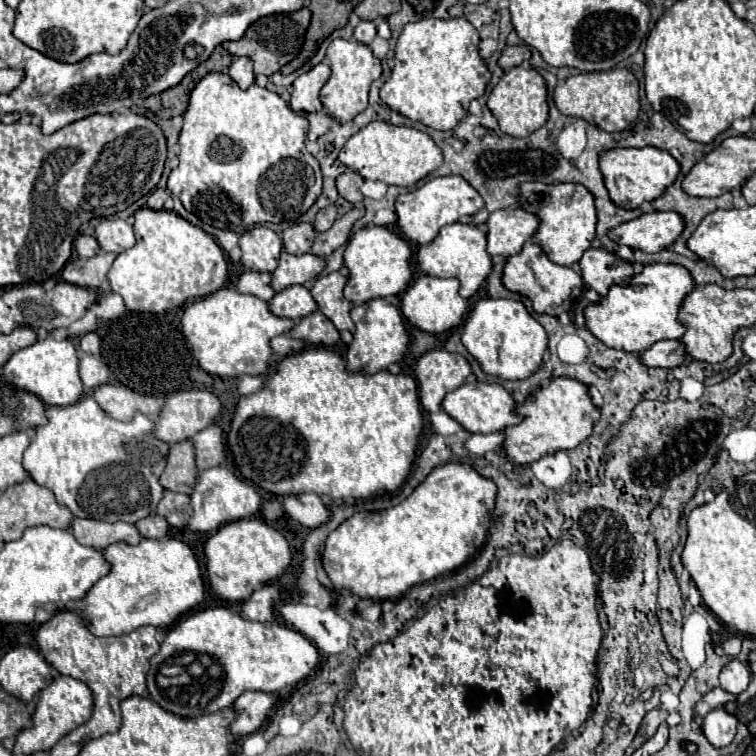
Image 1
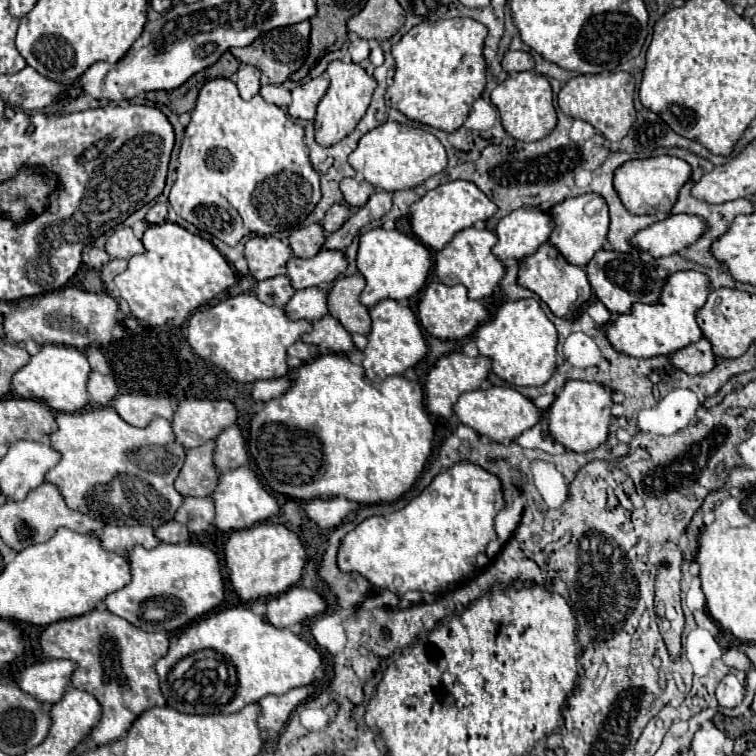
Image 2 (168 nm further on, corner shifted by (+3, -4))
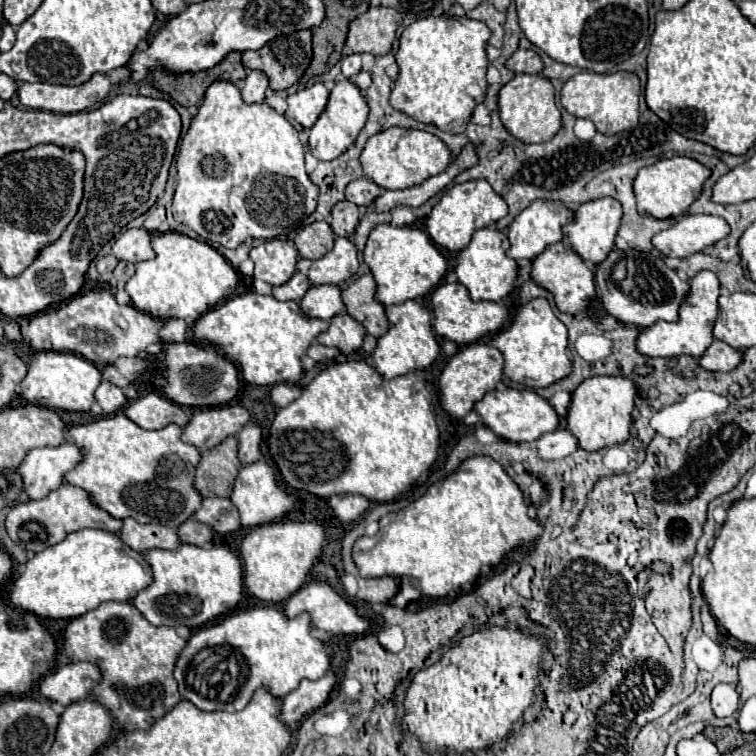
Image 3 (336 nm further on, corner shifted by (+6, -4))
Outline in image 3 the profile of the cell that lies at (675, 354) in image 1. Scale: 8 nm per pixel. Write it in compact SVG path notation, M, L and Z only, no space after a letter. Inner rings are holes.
M714 340L710 348L706 348L706 352L698 358L698 364L710 372L726 372L732 370L740 362L740 358L742 358L740 350L734 350L726 342Z

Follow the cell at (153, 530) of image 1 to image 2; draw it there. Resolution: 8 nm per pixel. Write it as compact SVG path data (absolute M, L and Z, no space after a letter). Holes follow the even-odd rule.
M175 520L163 524L161 528L157 528L155 534L161 542L169 542L169 544L179 544L179 542L189 542L191 540L191 534L189 534L187 526L181 526Z

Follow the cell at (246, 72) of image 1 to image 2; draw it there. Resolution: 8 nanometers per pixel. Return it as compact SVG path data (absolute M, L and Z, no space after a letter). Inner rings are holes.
M243 64L239 68L239 72L235 74L235 84L243 100L251 100L255 94L259 94L259 88L261 88L259 78L261 78L261 70L257 70L255 66Z

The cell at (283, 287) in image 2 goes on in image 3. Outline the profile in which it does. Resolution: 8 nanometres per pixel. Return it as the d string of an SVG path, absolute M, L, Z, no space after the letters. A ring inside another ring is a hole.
M296 272L286 284L274 286L274 288L272 288L272 296L274 296L276 300L292 300L292 302L298 302L298 300L306 294L308 288L310 288L310 284L306 282L306 276Z

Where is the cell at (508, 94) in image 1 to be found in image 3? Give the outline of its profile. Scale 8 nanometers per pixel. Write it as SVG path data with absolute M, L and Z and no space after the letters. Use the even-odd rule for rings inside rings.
M516 74L508 84L504 84L498 94L498 110L504 128L526 144L548 142L562 126L560 110L554 102L554 86L540 74Z

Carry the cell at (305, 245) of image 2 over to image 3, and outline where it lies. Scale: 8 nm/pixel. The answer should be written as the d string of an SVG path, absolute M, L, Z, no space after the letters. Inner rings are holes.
M312 222L302 228L296 238L294 246L300 258L322 258L334 246L334 234L328 222Z

